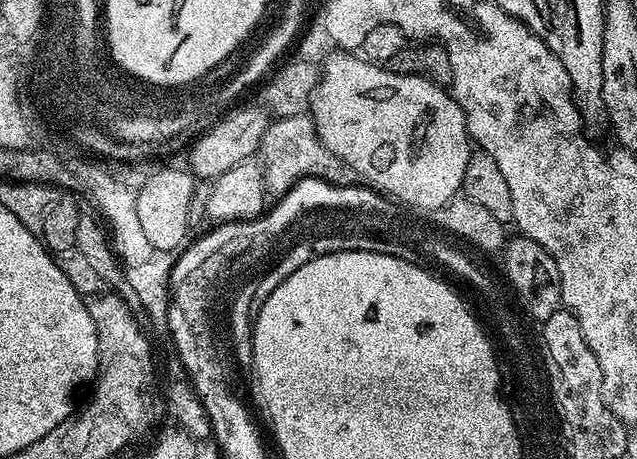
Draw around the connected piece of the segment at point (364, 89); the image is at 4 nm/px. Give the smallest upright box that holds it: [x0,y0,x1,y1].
[309,50,473,212]

